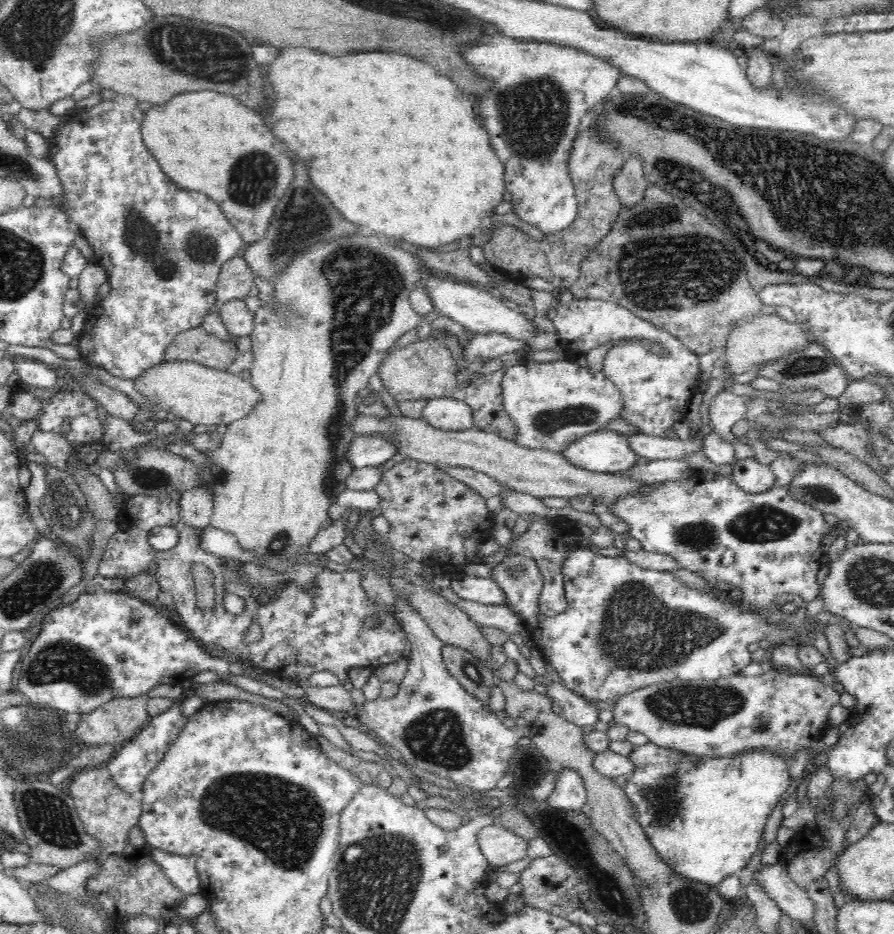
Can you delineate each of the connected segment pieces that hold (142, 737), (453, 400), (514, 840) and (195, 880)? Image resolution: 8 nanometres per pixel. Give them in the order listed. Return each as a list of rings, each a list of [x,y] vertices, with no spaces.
[[[178,699],[168,710],[151,717],[149,723],[138,732],[134,738],[119,746],[117,753],[105,762],[112,777],[112,782],[120,791],[132,795],[142,792],[144,781],[152,771],[163,761],[169,748],[176,742],[178,735],[187,727],[191,716],[182,713],[183,699]]]
[[[460,394],[430,399],[422,415],[433,428],[446,432],[462,432],[475,428],[474,409]]]
[[[497,823],[482,826],[476,843],[490,867],[504,866],[527,856],[528,840]]]
[[[152,848],[148,855],[183,896],[198,894],[201,879],[192,857],[164,852],[157,848]]]

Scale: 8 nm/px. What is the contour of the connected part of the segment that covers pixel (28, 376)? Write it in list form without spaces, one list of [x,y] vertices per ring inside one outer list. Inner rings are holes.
[[[24,358],[14,361],[14,380],[23,384],[31,384],[43,388],[57,389],[59,383],[56,380],[58,371],[42,361],[32,358]]]

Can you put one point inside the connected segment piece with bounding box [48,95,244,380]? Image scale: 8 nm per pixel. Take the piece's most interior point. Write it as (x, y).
(164, 248)

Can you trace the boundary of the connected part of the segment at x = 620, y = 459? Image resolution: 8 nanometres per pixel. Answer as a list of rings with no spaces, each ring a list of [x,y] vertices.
[[[604,429],[592,432],[584,440],[570,445],[563,456],[570,463],[588,471],[609,475],[629,475],[638,468],[640,455],[630,445],[630,438]]]

